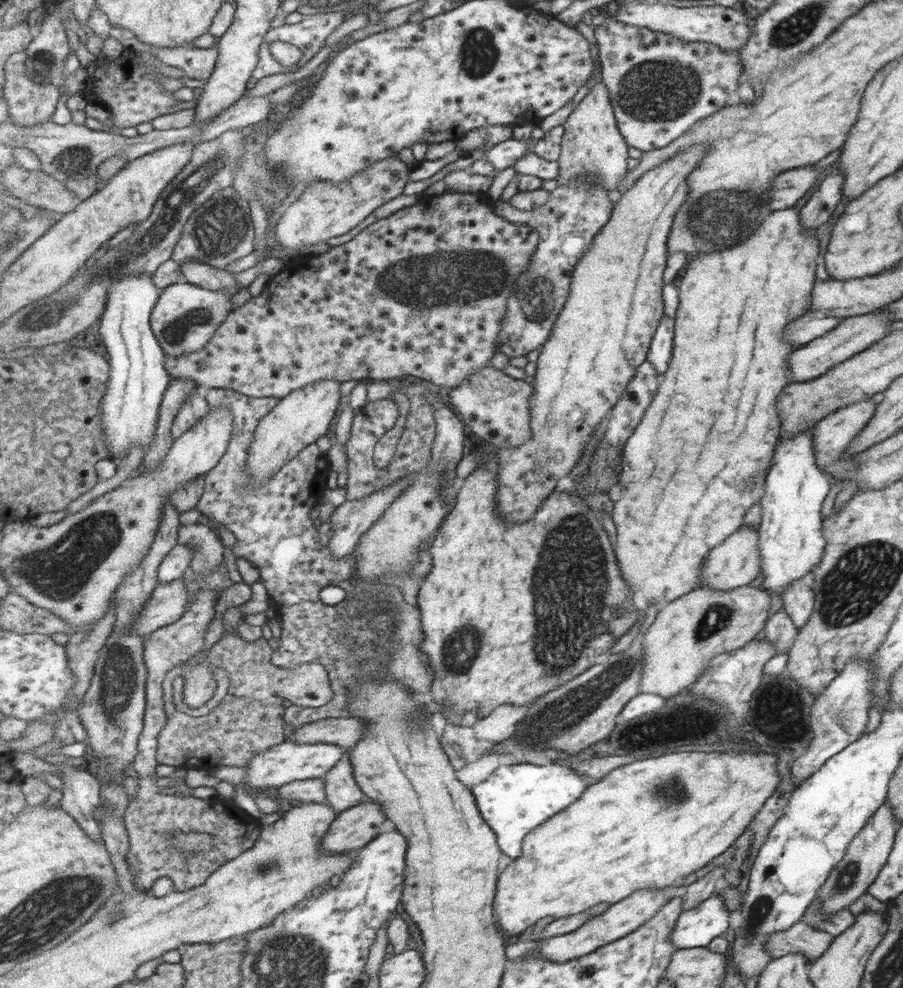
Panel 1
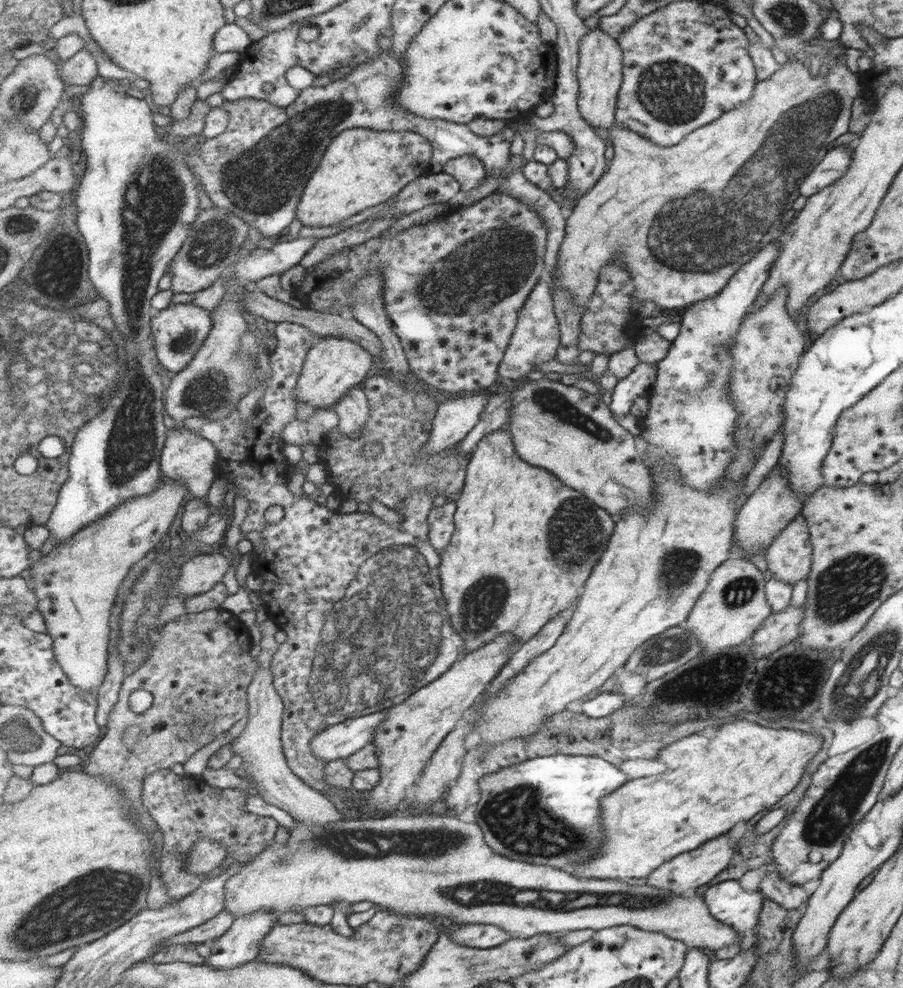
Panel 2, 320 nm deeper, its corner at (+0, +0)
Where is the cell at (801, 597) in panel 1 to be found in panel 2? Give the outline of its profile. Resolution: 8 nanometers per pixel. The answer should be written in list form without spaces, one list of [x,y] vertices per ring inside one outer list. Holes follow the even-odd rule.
[[[797,514],[766,548],[766,568],[773,578],[793,586],[794,582],[807,579],[811,551],[807,523]]]

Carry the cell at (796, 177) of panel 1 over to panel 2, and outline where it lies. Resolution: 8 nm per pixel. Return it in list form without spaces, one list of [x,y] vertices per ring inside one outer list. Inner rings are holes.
[[[843,144],[829,151],[824,159],[802,179],[798,186],[798,195],[809,197],[818,191],[835,183],[848,170],[852,160],[852,152],[845,149]]]

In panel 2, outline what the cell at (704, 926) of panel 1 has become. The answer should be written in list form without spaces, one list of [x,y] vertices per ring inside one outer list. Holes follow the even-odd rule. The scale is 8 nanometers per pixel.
[[[725,880],[718,884],[707,888],[700,898],[704,900],[704,904],[708,906],[708,913],[713,918],[731,928],[736,929],[737,936],[740,936],[741,942],[739,949],[741,952],[749,950],[751,938],[753,938],[753,926],[757,924],[757,914],[761,910],[761,896],[757,892],[745,892],[741,890],[738,882],[735,880]]]

